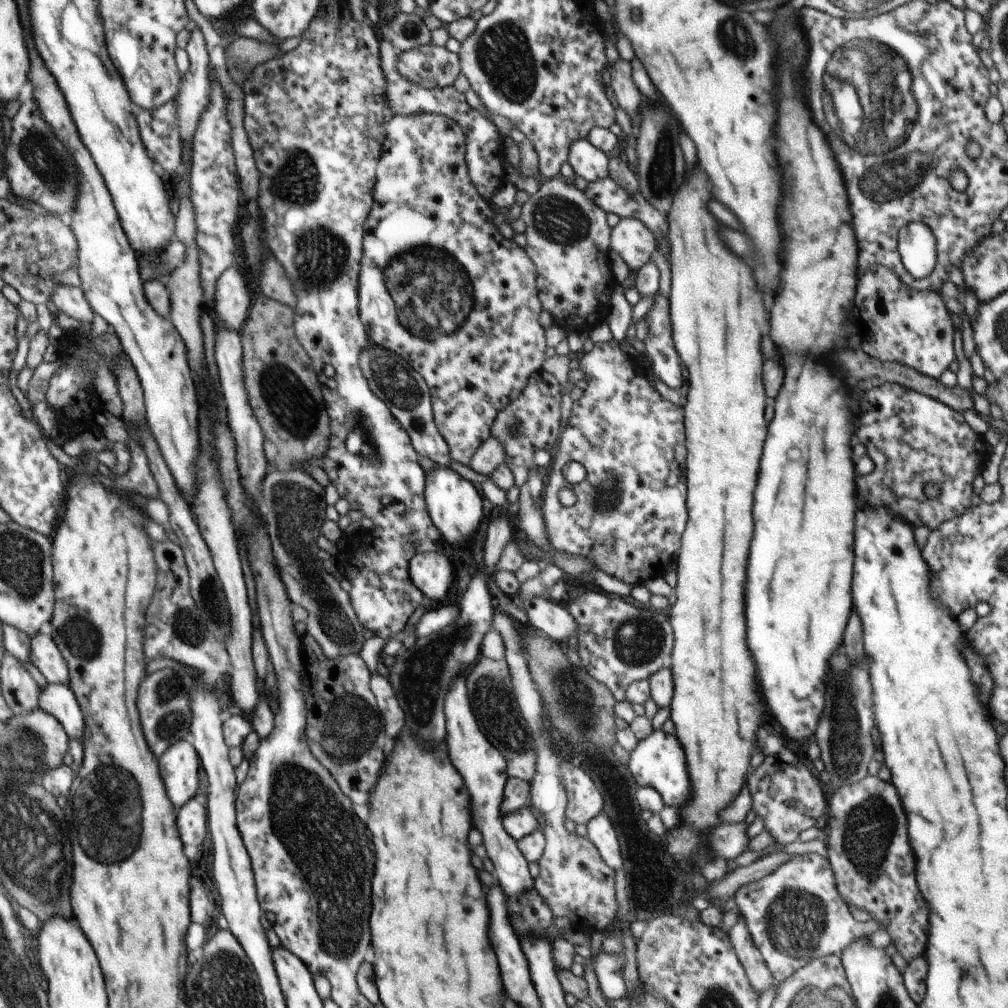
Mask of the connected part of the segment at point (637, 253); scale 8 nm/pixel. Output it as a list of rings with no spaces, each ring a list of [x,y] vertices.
[[[632,217],[620,219],[611,228],[610,240],[611,250],[616,251],[630,272],[636,274],[658,249],[655,234],[641,220]]]

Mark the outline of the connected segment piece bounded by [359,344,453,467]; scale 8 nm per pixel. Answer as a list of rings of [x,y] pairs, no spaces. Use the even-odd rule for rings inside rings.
[[[376,344],[369,346],[361,352],[359,365],[368,380],[372,392],[388,405],[394,418],[409,434],[412,446],[418,454],[428,456],[437,465],[448,467],[451,459],[448,444],[437,429],[433,408],[431,405],[431,392],[423,376],[406,360],[396,353],[387,351]]]

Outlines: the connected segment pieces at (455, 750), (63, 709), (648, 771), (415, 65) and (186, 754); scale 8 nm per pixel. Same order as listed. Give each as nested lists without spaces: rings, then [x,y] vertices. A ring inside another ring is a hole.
[[[464,672],[453,680],[444,701],[446,730],[448,730],[448,734],[446,734],[448,752],[450,752],[452,764],[462,774],[466,788],[472,796],[474,826],[482,832],[484,856],[488,856],[492,860],[496,869],[493,874],[500,881],[503,894],[506,897],[513,897],[534,887],[535,879],[529,871],[526,857],[516,844],[517,840],[514,840],[503,827],[501,804],[505,784],[509,779],[507,764],[500,751],[486,740],[479,724],[476,724],[476,717],[472,712],[468,691],[466,690],[466,674],[467,672]]]
[[[47,683],[38,697],[38,708],[54,715],[68,736],[83,742],[85,724],[82,709],[67,684]]]
[[[662,729],[653,731],[646,739],[637,742],[626,763],[637,785],[656,790],[666,807],[680,809],[680,806],[684,806],[684,802],[690,798],[686,756],[676,735],[668,735]]]
[[[432,43],[401,51],[396,68],[412,84],[425,89],[444,89],[460,76],[460,57]]]
[[[188,738],[178,740],[171,744],[168,750],[160,755],[160,772],[164,772],[164,784],[168,784],[168,796],[172,796],[172,802],[176,804],[176,810],[184,806],[192,799],[200,784],[200,757],[195,745]]]

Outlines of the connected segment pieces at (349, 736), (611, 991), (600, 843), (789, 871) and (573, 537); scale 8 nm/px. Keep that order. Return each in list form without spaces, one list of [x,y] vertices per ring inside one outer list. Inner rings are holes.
[[[307,632],[300,640],[300,658],[302,658],[302,692],[306,698],[307,727],[305,733],[307,743],[312,754],[320,760],[322,766],[330,771],[330,774],[342,788],[342,792],[352,800],[356,816],[360,820],[368,820],[368,796],[370,790],[376,784],[378,772],[384,762],[384,742],[386,742],[386,727],[383,712],[378,706],[376,697],[370,688],[371,672],[368,665],[362,660],[359,653],[348,653],[337,656],[335,659],[328,658],[318,641]]]
[[[601,948],[601,951],[595,956],[592,966],[594,967],[594,974],[598,978],[600,992],[602,992],[607,1002],[627,996],[627,988],[623,977],[625,967],[623,956],[608,954]]]
[[[604,812],[587,822],[586,838],[590,840],[591,844],[596,846],[604,862],[615,871],[618,870],[618,868],[623,868],[621,848],[617,833],[612,821]]]
[[[818,853],[794,854],[789,861],[780,865],[773,873],[757,881],[741,886],[735,894],[736,911],[752,935],[753,943],[761,952],[766,966],[777,984],[792,976],[811,960],[823,956],[837,955],[854,939],[871,935],[880,928],[878,921],[858,922],[848,909],[847,902],[837,891],[834,871],[829,860]]]
[[[616,339],[605,343],[595,343],[593,350],[583,354],[579,362],[580,368],[585,372],[585,380],[588,386],[583,396],[573,402],[570,418],[567,420],[565,427],[562,428],[562,436],[558,440],[556,448],[552,451],[552,461],[548,467],[548,478],[546,479],[543,492],[542,510],[545,532],[554,550],[564,551],[571,556],[587,556],[594,561],[594,564],[601,571],[635,587],[643,584],[646,580],[660,578],[660,576],[664,576],[666,572],[670,572],[674,568],[674,560],[676,560],[676,554],[680,550],[680,538],[682,538],[682,532],[684,532],[686,520],[688,520],[688,514],[686,514],[686,446],[684,446],[684,418],[682,418],[680,407],[664,399],[656,389],[650,386],[641,364],[637,360],[634,360],[634,358],[627,358],[620,349],[620,345]],[[572,460],[580,462],[586,469],[586,477],[581,483],[576,485],[569,484],[562,473],[564,464],[568,464]],[[562,488],[569,488],[574,492],[577,496],[575,504],[566,507],[560,503],[558,492]]]

